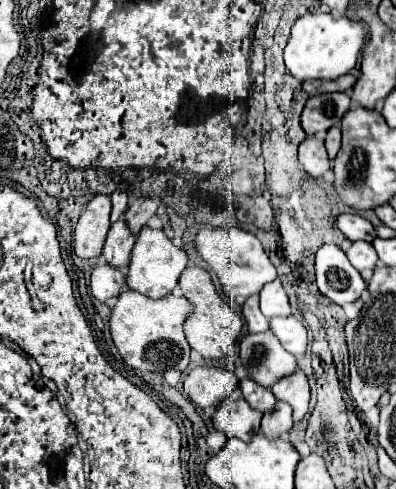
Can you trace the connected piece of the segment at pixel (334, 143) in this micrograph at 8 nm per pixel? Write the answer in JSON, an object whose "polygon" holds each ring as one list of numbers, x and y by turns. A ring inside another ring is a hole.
{"polygon":[[331,128,327,132,327,138,325,138,325,146,327,146,327,153,329,158,333,160,341,148,341,130,340,128]]}

